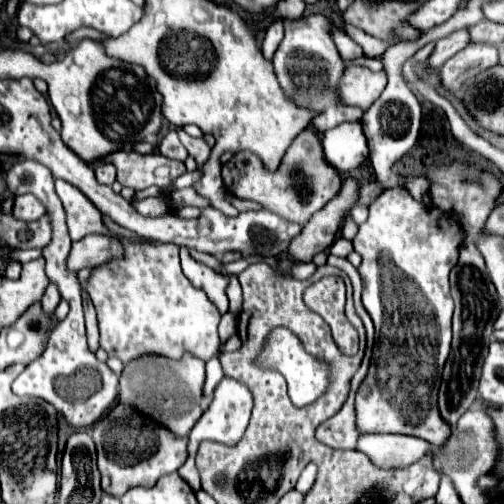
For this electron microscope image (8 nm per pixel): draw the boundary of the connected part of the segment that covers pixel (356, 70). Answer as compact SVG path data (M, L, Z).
M347 66L337 84L337 94L343 104L367 110L381 96L385 86L387 76L383 70L371 72L365 66Z

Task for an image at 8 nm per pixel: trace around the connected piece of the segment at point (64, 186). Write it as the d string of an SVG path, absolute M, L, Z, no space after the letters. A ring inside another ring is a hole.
M55 180L55 192L63 202L71 240L81 240L87 234L111 236L101 222L101 212L81 190L71 186L69 182Z

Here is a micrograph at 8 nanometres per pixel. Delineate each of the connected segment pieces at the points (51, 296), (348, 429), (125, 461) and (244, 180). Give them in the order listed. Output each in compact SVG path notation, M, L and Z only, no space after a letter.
M49 284L47 286L47 290L45 290L45 294L43 294L43 300L41 300L41 304L45 306L45 310L55 310L57 308L57 304L59 304L59 300L61 300L61 294L59 294L59 288L57 288L57 284Z
M365 362L359 372L353 376L351 382L351 394L345 402L345 406L329 420L325 420L315 436L319 442L329 444L331 448L341 448L341 450L355 450L357 448L357 440L359 440L359 430L357 430L357 420L355 420L355 394L363 382L363 378L367 376L367 368L369 364Z
M117 404L103 420L93 424L91 436L99 456L101 488L117 498L133 486L153 486L161 476L177 472L187 460L187 438L177 438L171 430L129 404Z
M307 126L287 148L277 170L267 170L261 158L249 150L237 152L227 164L223 164L225 190L241 200L259 202L263 208L275 210L291 222L307 222L317 210L321 210L341 188L341 174L327 164L319 134L313 126Z

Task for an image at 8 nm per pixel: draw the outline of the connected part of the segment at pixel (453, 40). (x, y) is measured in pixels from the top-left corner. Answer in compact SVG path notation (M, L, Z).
M461 28L451 32L449 36L437 40L437 46L429 58L429 66L443 66L453 54L457 54L459 50L463 50L467 44L471 42L471 34L469 28Z

